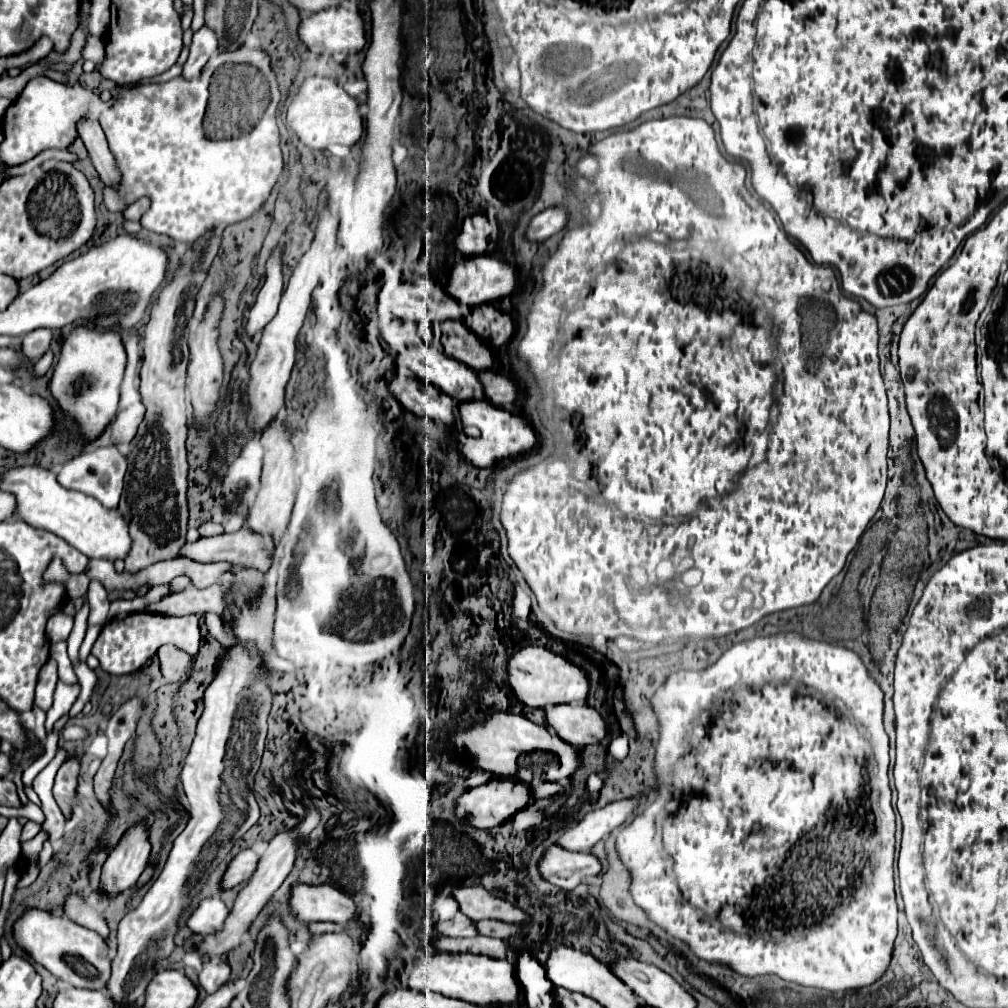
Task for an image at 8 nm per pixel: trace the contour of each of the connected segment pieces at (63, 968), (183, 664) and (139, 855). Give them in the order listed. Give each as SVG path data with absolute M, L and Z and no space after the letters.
M26 908L12 926L12 938L36 964L44 966L56 978L76 988L106 990L106 982L110 978L108 946L94 930L82 928L64 916L52 916L46 910Z
M162 646L156 654L158 654L158 660L160 660L164 680L168 684L174 684L174 686L184 682L186 674L190 672L192 656L178 650L178 648L174 648L174 646Z
M140 820L124 832L122 840L102 866L100 890L106 890L106 894L114 896L116 892L132 888L148 864L150 850L150 824Z

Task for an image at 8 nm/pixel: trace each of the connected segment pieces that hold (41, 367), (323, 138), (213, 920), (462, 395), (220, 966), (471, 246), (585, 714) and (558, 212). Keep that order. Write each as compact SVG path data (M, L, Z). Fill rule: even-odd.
M48 350L41 358L32 366L32 372L35 377L45 375L53 367L54 353Z
M306 78L298 88L298 94L294 96L292 104L288 106L286 120L288 128L298 136L298 140L314 150L324 150L328 144L352 146L364 134L356 98L340 90L338 84L330 78Z
M210 896L200 900L194 912L186 918L186 926L198 934L210 934L222 928L226 916L228 916L228 908L220 900L220 896Z
M422 342L406 348L402 354L398 354L398 362L406 364L406 368L410 372L414 372L416 376L420 376L424 382L438 386L438 390L442 390L444 394L450 394L452 398L466 402L466 400L482 400L484 392L482 392L482 384L478 382L478 376L472 368L468 368L466 364L450 358L444 354L444 350L436 344L436 346L426 346Z
M204 958L202 970L198 974L198 984L206 994L214 994L230 978L230 966L222 960Z
M468 216L462 222L462 230L460 234L454 238L454 248L464 254L464 256L478 256L478 254L486 254L490 250L490 244L494 244L498 240L498 230L488 222L488 218L484 216Z
M578 702L546 706L544 718L548 728L552 728L564 742L584 748L586 744L598 744L606 736L606 724L600 714Z
M560 206L548 208L530 220L530 224L526 228L526 238L532 242L542 242L542 240L550 238L554 232L562 230L566 220L568 220L568 216L566 216L564 208L560 208Z

